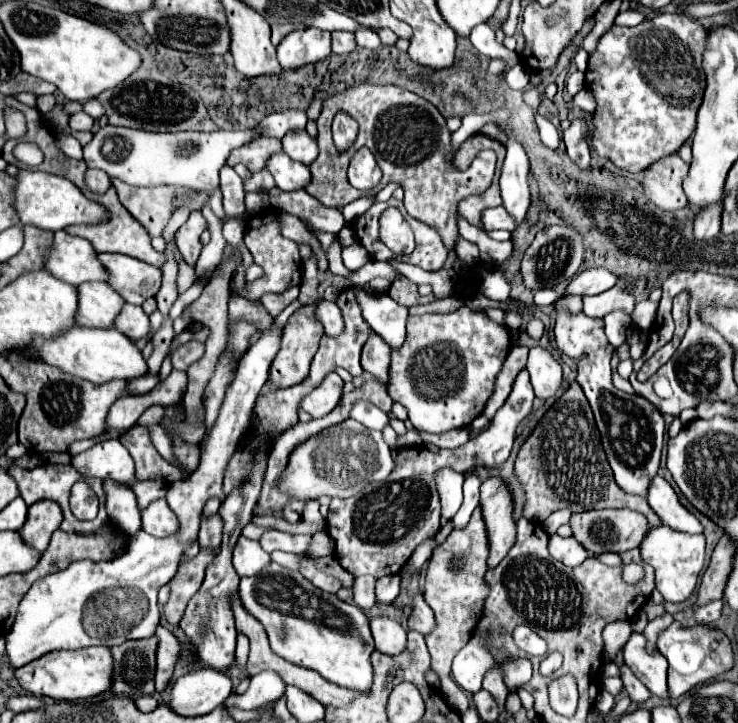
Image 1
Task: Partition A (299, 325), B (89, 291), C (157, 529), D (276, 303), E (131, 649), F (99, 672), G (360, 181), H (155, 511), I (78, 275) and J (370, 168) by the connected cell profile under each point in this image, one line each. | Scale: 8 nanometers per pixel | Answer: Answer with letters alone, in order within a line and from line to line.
A
B
C H
D
E
F
G J
I

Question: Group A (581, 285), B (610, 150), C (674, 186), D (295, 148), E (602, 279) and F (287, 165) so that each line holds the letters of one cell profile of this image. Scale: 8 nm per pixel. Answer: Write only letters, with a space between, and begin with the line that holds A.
A E
B
C
D
F

